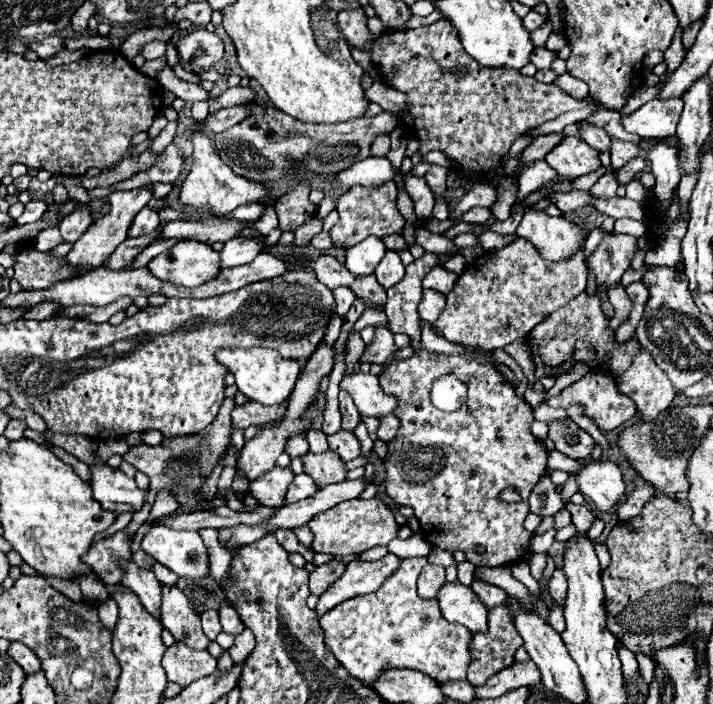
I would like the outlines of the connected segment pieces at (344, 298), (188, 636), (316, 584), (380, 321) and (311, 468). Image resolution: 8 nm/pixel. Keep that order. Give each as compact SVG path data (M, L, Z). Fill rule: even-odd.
M344 286L334 289L333 294L336 301L336 313L338 313L340 317L346 317L346 313L348 313L350 305L354 303L356 295L352 293L352 289L348 289L348 287Z
M164 585L164 601L162 601L162 625L168 629L176 641L182 641L190 649L206 649L210 639L202 631L200 615L192 609L186 595L178 591L178 587Z
M330 561L326 565L316 567L310 573L310 593L320 597L344 573L344 569L346 569L346 565L344 563L336 563L336 561Z
M370 307L370 309L366 309L364 313L362 313L362 317L354 323L354 329L356 331L360 331L360 329L364 329L364 327L368 327L368 325L372 325L372 327L384 327L384 319L386 319L386 311L384 311L384 307Z
M326 451L320 455L306 453L304 455L304 473L312 475L312 479L324 487L328 483L340 483L346 479L346 463L334 451Z

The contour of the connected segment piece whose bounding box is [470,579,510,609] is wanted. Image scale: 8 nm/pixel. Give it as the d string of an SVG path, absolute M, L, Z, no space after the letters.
M474 579L474 581L470 583L470 589L480 597L480 601L482 601L488 609L494 609L494 607L498 607L498 605L504 605L504 603L510 599L510 595L508 595L502 587L490 585L490 583L482 581L482 579Z

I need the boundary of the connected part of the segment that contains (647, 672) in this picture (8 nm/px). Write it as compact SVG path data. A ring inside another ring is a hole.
M638 653L636 655L636 659L638 659L638 663L640 663L640 673L642 673L642 679L648 683L652 683L652 679L654 679L654 669L656 669L656 663L648 657L648 655L642 655L642 653Z

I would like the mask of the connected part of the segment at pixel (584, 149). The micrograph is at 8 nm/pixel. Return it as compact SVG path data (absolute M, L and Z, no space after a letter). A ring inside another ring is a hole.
M564 137L548 155L546 163L558 171L560 177L580 177L600 167L600 151L592 149L578 137Z

